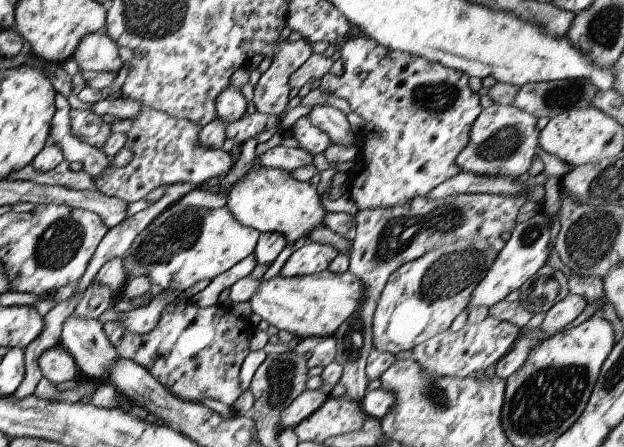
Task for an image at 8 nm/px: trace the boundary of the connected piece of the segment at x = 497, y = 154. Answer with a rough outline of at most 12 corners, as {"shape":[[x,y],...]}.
{"shape":[[494,103],[458,154],[463,172],[518,179],[538,150],[538,119]]}

